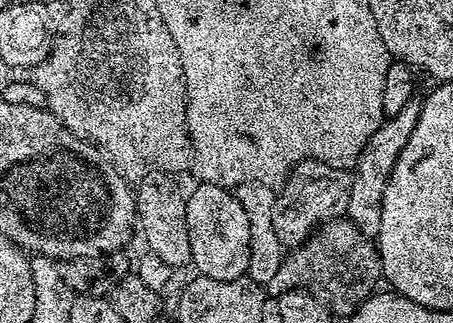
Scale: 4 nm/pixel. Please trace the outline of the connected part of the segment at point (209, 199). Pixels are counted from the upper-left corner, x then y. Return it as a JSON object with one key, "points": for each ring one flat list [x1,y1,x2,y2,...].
{"points":[[202,182,199,188,194,188,190,192,190,197,184,200,186,206,186,221,188,222,188,242,192,242,192,254,190,259,193,267,198,267,197,271,201,275,207,276,208,278,216,278,217,280,240,280,243,279,248,273,248,258,250,257,250,219,248,214,244,210,244,206,239,202,237,195,229,187,216,184,213,182]]}

